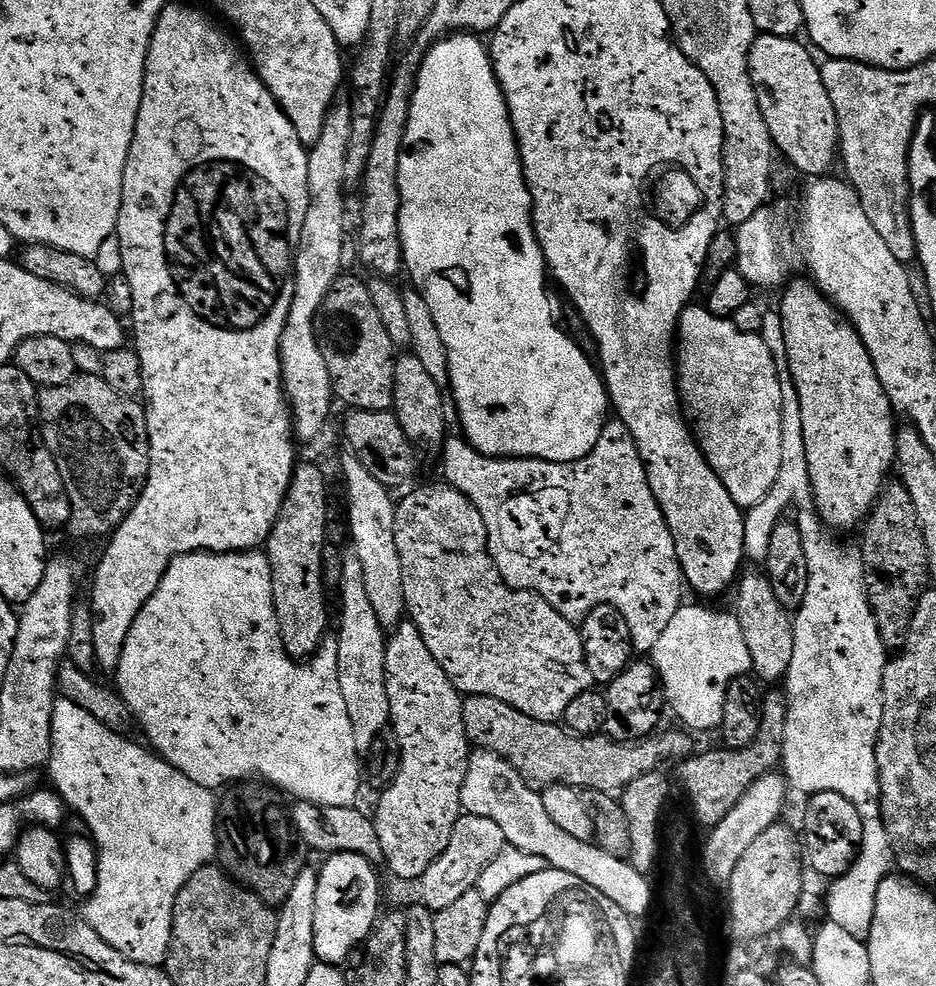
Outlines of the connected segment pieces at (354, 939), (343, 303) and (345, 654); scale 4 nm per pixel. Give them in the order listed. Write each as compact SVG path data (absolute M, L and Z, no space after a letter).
M333 852L321 868L318 868L316 881L318 894L314 898L314 950L316 958L322 964L343 965L343 960L352 951L359 949L367 941L372 929L376 927L380 908L380 880L376 877L377 865L370 863L353 852Z
M341 278L326 294L320 307L318 317L318 339L322 358L326 358L326 370L330 370L332 391L335 399L349 404L349 409L357 412L386 412L394 402L394 370L398 349L390 342L390 334L386 334L386 326L382 326L382 317L374 306L374 298L370 298L367 283L360 280Z
M355 554L343 557L344 581L338 593L340 600L340 633L338 633L338 682L342 682L342 698L346 698L346 714L354 726L356 750L366 754L376 735L389 727L390 698L386 694L386 630L370 606L366 582L362 578L362 562Z

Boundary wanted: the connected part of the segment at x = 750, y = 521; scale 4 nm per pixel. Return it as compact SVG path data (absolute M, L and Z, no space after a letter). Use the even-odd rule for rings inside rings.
M768 310L764 313L764 325L760 331L764 337L766 346L770 346L770 354L776 363L778 370L778 382L782 386L782 398L784 399L784 441L782 442L782 470L778 474L778 482L766 494L758 506L747 509L746 535L744 537L744 555L749 561L763 562L768 557L770 550L770 534L774 526L778 526L785 519L787 510L791 504L797 504L800 508L811 509L814 504L812 483L808 477L808 463L806 462L806 442L802 438L802 418L800 417L800 399L796 393L796 387L790 374L790 366L786 358L786 342L782 334L782 318L779 311Z

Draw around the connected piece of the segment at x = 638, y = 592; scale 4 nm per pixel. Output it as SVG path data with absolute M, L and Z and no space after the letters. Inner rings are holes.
M618 418L609 419L594 450L569 464L484 456L456 436L449 435L442 445L443 479L478 506L488 531L488 553L504 581L521 592L536 592L546 598L562 618L577 626L584 623L590 610L603 604L614 606L630 626L633 649L640 654L652 653L670 618L685 603L686 585L670 526L666 526L654 490L650 490L646 466L628 427Z

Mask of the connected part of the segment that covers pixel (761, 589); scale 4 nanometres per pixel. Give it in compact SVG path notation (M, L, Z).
M760 570L747 572L739 577L735 589L734 614L738 618L738 626L742 626L742 638L746 638L746 647L750 650L751 671L755 679L772 686L775 680L788 676L790 662L794 658L794 620L789 609L784 608L778 598L774 598L774 586L770 586L767 575Z

